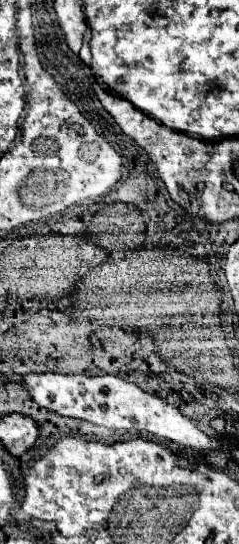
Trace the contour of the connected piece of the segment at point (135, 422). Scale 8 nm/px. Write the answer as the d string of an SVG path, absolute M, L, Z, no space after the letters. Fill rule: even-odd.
M27 374L21 378L25 390L31 400L35 400L41 408L51 410L59 416L87 420L97 426L115 428L115 430L145 430L159 438L167 438L181 446L191 446L195 450L219 450L221 444L215 438L209 438L201 430L197 430L177 408L167 404L165 400L151 396L129 384L117 376L65 376L65 374Z

